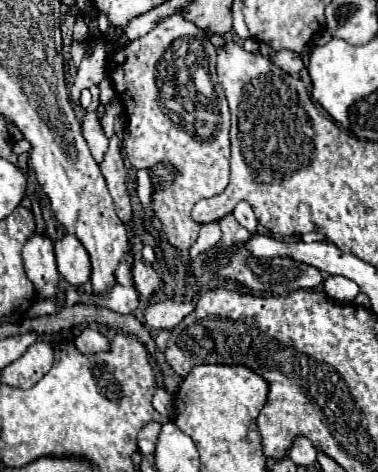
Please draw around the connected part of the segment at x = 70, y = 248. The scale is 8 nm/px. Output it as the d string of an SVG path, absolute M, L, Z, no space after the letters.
M66 233L64 237L56 239L54 251L58 271L70 285L84 285L90 279L90 259L76 235Z

